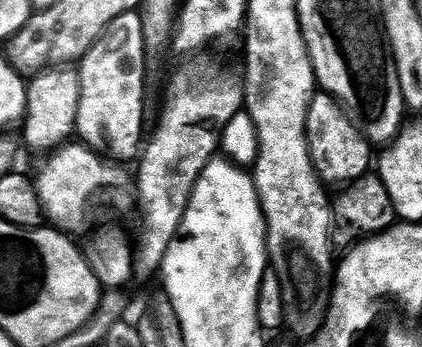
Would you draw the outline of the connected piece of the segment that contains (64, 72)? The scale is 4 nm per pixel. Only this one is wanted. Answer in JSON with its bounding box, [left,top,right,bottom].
[26,65,80,152]

